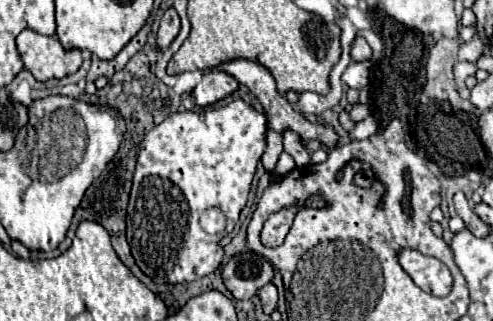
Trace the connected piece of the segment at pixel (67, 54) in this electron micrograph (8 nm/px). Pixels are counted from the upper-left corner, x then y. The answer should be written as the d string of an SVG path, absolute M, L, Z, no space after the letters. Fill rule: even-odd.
M22 30L16 38L16 44L24 68L30 70L40 82L74 74L82 64L82 52L66 50L56 36L44 36L34 30Z

